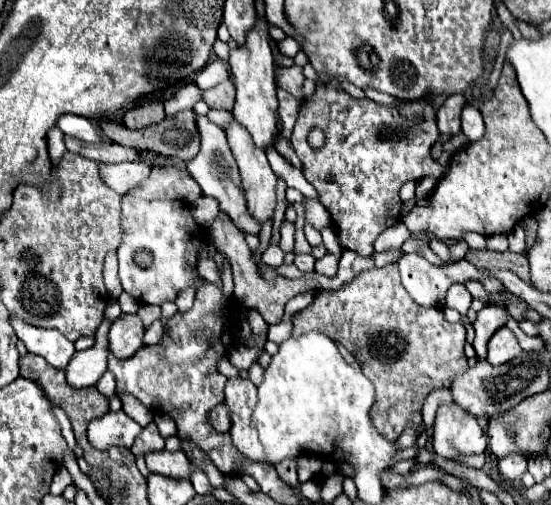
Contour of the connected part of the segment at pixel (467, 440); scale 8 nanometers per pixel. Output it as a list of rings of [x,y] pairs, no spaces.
[[[442,405],[432,427],[432,447],[438,457],[460,459],[486,451],[486,435],[474,415],[460,405]]]

